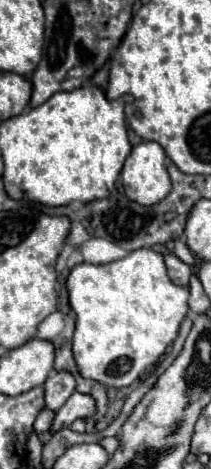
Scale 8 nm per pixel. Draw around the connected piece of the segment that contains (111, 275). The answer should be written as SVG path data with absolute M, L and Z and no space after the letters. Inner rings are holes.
M138 248L126 258L94 266L78 264L68 276L68 294L70 304L76 314L76 332L74 332L74 358L82 376L98 380L104 386L122 388L134 384L148 368L152 368L166 348L172 346L180 332L180 324L188 316L188 286L174 284L166 274L164 256L152 248Z

